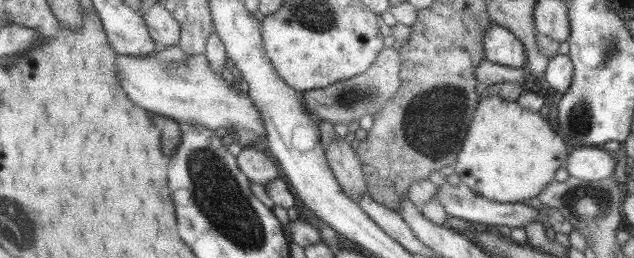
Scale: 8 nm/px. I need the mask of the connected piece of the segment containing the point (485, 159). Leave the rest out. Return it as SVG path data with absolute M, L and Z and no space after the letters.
M497 95L480 96L459 149L456 162L451 165L456 183L464 184L474 194L478 193L479 197L498 203L516 203L536 198L553 181L556 170L565 164L569 155L564 139L550 129L547 119L541 117L540 112L532 113L520 108L516 100L508 101Z

